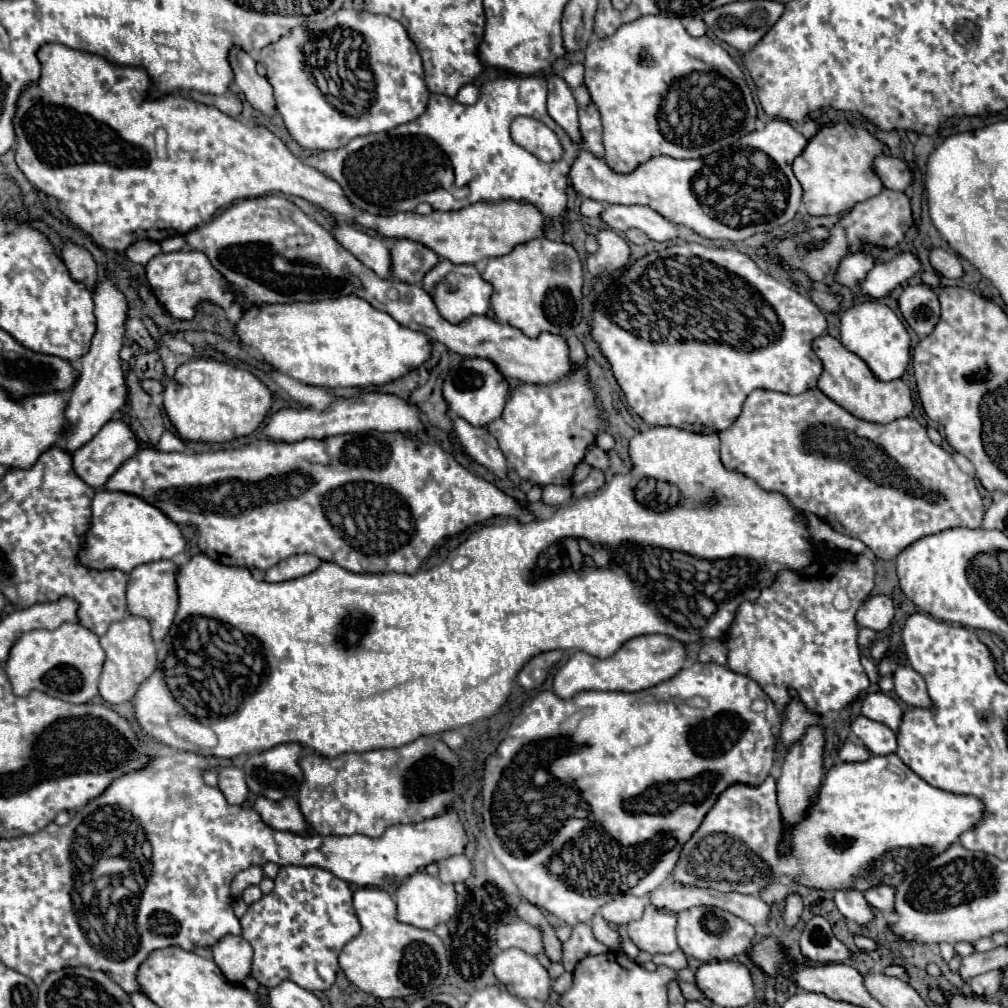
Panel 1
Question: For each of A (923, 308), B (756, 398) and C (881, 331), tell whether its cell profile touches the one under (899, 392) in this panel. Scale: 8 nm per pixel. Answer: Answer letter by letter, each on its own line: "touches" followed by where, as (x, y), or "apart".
A: apart
B: touches (858, 416)
C: touches (867, 364)

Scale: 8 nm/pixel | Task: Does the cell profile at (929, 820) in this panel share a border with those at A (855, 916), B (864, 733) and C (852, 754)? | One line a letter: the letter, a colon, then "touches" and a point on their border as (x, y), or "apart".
A: touches (848, 888)
B: touches (883, 754)
C: touches (855, 761)

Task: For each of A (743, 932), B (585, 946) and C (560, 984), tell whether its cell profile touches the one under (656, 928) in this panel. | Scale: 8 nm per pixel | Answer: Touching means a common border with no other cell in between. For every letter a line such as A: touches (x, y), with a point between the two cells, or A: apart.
A: touches (676, 932)
B: apart
C: apart

